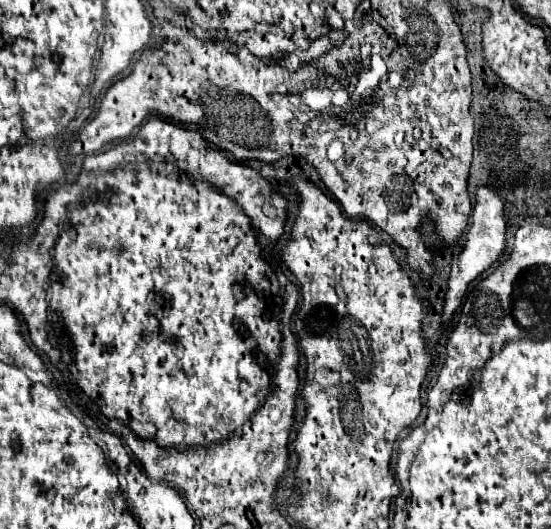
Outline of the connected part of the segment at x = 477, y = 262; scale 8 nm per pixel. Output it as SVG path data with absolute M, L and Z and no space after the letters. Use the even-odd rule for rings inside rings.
M479 184L477 192L475 192L471 230L465 234L465 246L461 246L461 252L455 254L451 260L451 278L449 278L449 290L447 290L445 308L443 308L443 322L445 324L449 324L453 312L459 308L463 294L467 292L467 286L475 278L479 278L485 270L501 264L499 260L505 256L505 250L507 250L505 232L507 232L507 224L503 218L503 200L489 184Z

